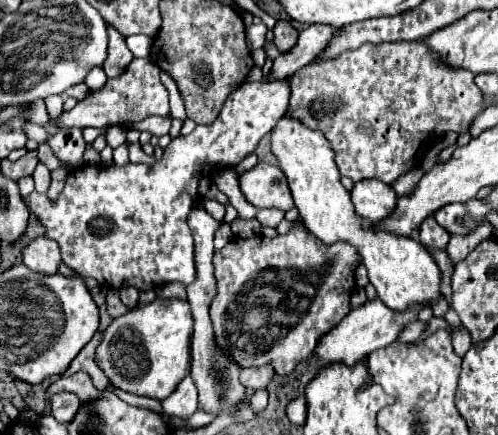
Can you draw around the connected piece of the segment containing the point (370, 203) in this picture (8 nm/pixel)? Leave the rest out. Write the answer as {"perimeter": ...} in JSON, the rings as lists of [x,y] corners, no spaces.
{"perimeter":[[[358,181],[350,191],[356,213],[366,221],[382,221],[396,207],[396,193],[382,181]]]}

